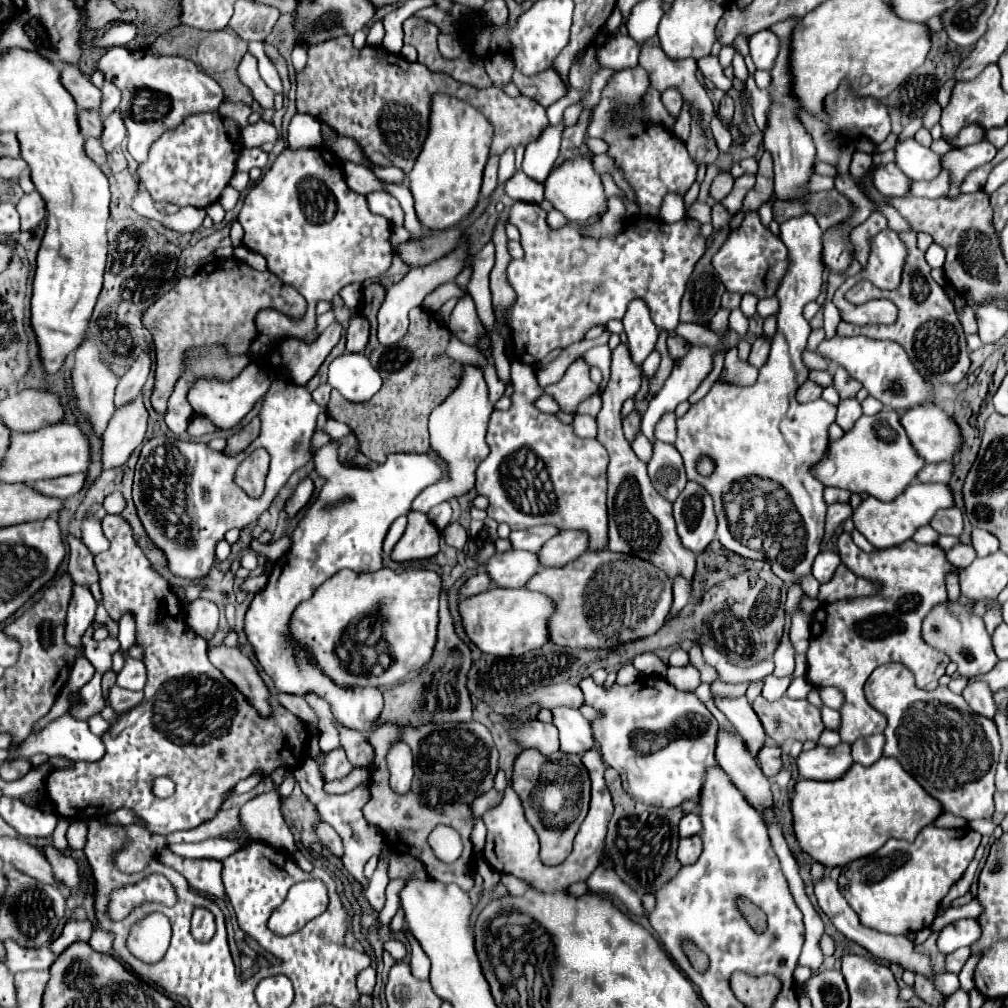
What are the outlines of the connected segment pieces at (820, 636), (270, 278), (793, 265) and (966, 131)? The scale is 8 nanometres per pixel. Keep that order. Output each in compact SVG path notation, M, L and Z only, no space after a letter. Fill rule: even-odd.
M843 532L837 540L837 548L841 560L855 576L881 586L875 596L829 602L821 606L811 620L811 638L805 654L807 680L815 688L835 686L843 692L845 700L839 710L839 736L843 742L851 744L861 736L881 734L885 730L885 718L881 718L877 710L871 710L863 694L863 684L877 666L885 662L901 662L915 674L917 682L933 682L945 674L949 658L937 654L931 646L925 646L921 638L921 622L931 606L948 600L945 574L957 568L945 560L945 550L937 544L921 546L907 540L897 548L865 554L853 544L851 536Z
M215 258L201 266L195 276L183 276L169 292L153 302L143 312L143 326L151 332L157 354L151 394L153 410L159 414L167 412L167 400L181 374L185 346L209 346L211 342L221 342L229 348L229 354L245 354L257 338L255 316L263 308L275 308L289 318L293 316L295 320L301 320L307 302L295 288L285 286L275 274L253 270L237 258Z
M805 212L801 216L789 218L781 224L781 240L787 246L789 268L781 278L775 292L779 298L777 332L771 342L771 354L767 364L759 370L759 378L753 386L729 386L715 382L709 394L693 404L681 418L677 418L677 442L675 448L683 456L687 478L701 482L713 496L717 510L717 540L731 552L759 560L759 556L769 556L773 572L787 584L797 584L803 576L811 572L811 564L819 554L819 544L825 534L825 512L823 484L811 474L811 466L823 458L829 442L829 426L835 422L837 406L825 400L813 400L807 404L795 402L797 386L807 380L809 368L801 360L807 336L811 334L809 322L803 318L803 306L815 300L821 292L823 274L823 230L819 228L815 216ZM707 456L715 462L715 472L711 476L701 476L697 472L697 462Z
M969 124L969 126L965 126L955 138L945 138L951 146L955 146L955 148L963 148L963 146L967 146L967 144L975 144L975 142L979 142L979 140L983 140L983 136L985 136L985 130L979 126L979 124Z

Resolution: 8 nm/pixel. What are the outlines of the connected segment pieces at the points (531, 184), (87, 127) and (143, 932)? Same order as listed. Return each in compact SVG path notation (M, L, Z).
M515 172L515 176L511 180L507 180L505 190L513 200L535 202L535 204L541 204L541 200L543 200L543 184L529 178L523 172Z
M79 108L77 122L79 122L79 130L81 130L83 138L89 138L89 136L99 138L101 136L101 116L97 114L97 110Z
M153 912L137 920L127 936L127 950L141 962L153 964L165 956L171 940L169 918L161 912Z

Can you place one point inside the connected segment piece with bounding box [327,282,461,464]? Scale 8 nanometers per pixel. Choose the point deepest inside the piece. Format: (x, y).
(417, 366)

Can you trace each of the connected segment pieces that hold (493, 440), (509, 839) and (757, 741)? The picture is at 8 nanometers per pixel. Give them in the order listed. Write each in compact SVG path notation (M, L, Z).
M513 360L511 364L511 384L515 388L511 400L513 406L507 412L493 412L487 428L489 456L477 468L475 488L479 494L489 498L487 516L495 522L509 524L511 530L525 530L541 524L555 526L557 530L581 530L589 536L587 550L603 550L607 546L607 450L595 438L575 436L571 426L565 426L555 414L545 414L535 408L535 400L543 394L537 384L533 366Z
M591 748L587 752L581 754L581 762L585 764L585 768L589 770L589 778L591 778L591 802L589 802L589 812L587 818L583 820L577 836L575 836L575 846L571 856L561 864L561 866L545 866L539 858L539 846L537 846L537 834L532 826L523 816L523 806L521 806L521 798L507 788L503 792L503 798L497 806L489 808L483 814L483 822L487 826L487 840L485 840L485 848L483 848L483 856L487 860L487 864L497 870L497 872L507 872L513 874L517 878L523 878L527 882L531 882L537 890L541 892L555 892L555 890L565 890L569 884L573 882L583 882L583 878L589 878L589 874L597 868L599 864L599 854L601 854L601 846L605 842L605 830L607 830L607 822L613 816L613 800L611 794L605 786L605 762L601 760L599 750Z
M745 696L741 698L717 698L717 708L731 720L731 724L737 728L739 736L749 746L751 754L755 756L761 746L765 746L765 730L757 718L757 714L751 710Z

